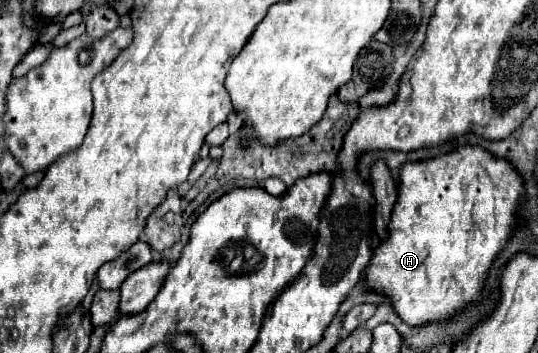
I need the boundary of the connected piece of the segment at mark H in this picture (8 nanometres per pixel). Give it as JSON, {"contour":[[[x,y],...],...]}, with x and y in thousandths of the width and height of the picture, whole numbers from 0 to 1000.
{"contour":[[[859,419],[796,459],[758,459],[743,482],[740,572],[721,635],[725,674],[706,686],[680,759],[680,810],[725,839],[740,895],[762,924],[818,912],[888,850],[907,759],[933,708],[959,635],[959,584],[970,504],[941,453],[918,448],[896,419]]]}

